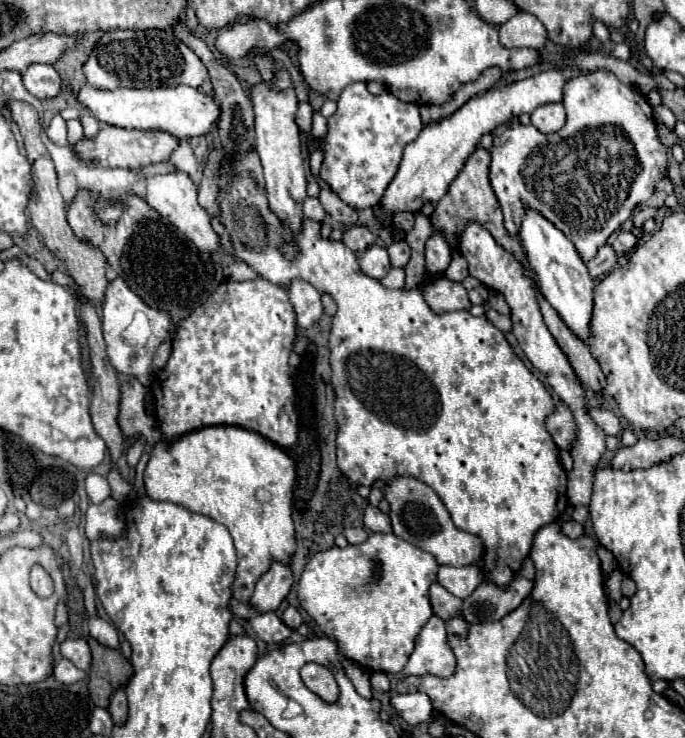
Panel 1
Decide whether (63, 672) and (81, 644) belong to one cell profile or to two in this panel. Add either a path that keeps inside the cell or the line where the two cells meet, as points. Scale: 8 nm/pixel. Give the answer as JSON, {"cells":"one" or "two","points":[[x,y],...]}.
{"cells":"two","points":[[59,657],[69,659],[69,661],[73,662],[77,667],[79,667],[79,669],[88,672]]}

